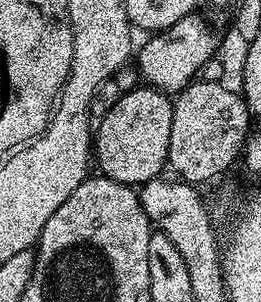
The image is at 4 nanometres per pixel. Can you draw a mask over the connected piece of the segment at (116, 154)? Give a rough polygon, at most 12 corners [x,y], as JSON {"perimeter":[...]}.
{"perimeter":[[125,92],[96,125],[100,175],[140,186],[166,171],[174,101]]}

